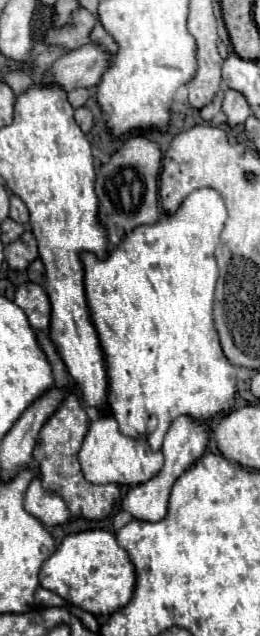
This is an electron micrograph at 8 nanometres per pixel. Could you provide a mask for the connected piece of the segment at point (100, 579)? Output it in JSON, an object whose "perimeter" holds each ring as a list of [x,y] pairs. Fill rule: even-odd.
{"perimeter":[[[85,530],[69,534],[61,542],[55,554],[41,566],[39,582],[43,588],[59,594],[73,606],[95,616],[109,616],[131,600],[137,574],[129,554],[119,546],[115,534],[107,530]]]}

